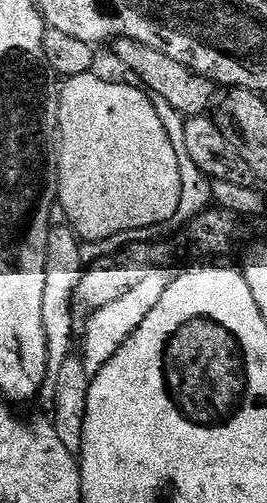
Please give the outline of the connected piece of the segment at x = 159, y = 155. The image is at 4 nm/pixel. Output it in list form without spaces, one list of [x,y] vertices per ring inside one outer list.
[[[94,71],[86,72],[80,76],[70,77],[67,84],[57,92],[57,103],[59,105],[59,127],[57,129],[57,204],[67,215],[69,223],[75,227],[75,232],[80,237],[75,237],[75,232],[71,228],[52,227],[47,243],[47,279],[53,282],[53,296],[59,300],[70,301],[74,297],[76,286],[83,277],[85,263],[81,258],[79,249],[81,241],[99,240],[110,238],[115,234],[121,234],[122,231],[139,231],[143,232],[147,228],[155,228],[158,224],[167,224],[176,219],[178,206],[181,202],[181,175],[178,169],[178,158],[173,145],[169,142],[169,137],[165,134],[165,129],[161,126],[161,121],[157,118],[157,111],[153,108],[153,102],[150,95],[142,87],[131,84],[114,84],[111,80],[102,80],[101,77],[95,76]]]

